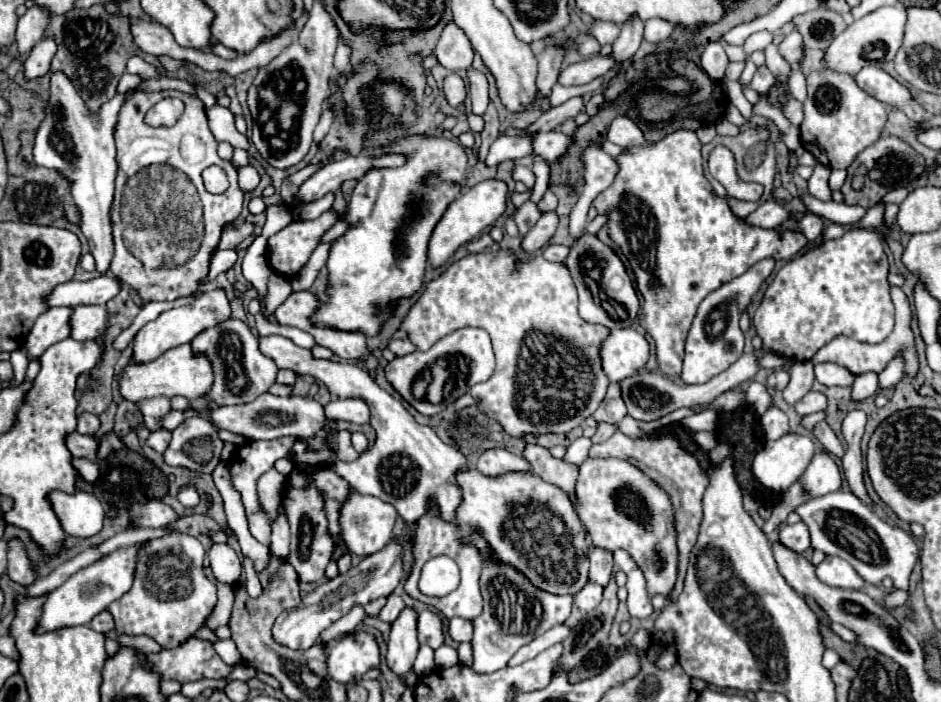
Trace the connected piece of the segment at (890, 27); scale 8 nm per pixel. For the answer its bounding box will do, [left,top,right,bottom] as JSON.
[826,5,906,75]

